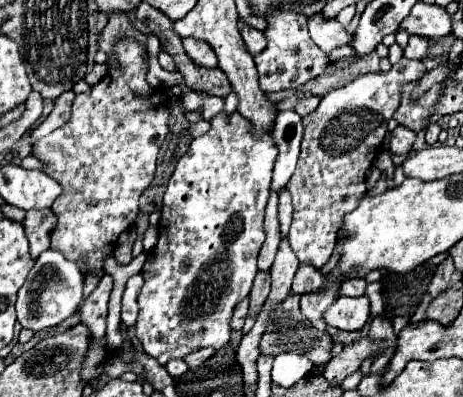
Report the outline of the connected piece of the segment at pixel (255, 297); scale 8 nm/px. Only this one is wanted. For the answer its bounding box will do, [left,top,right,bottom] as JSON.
[242,271,272,333]

